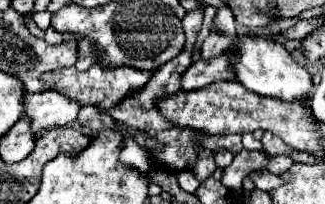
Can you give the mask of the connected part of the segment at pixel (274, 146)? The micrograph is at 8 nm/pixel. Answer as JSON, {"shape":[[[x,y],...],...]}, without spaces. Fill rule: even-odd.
{"shape":[[[265,133],[263,139],[261,139],[261,143],[263,143],[265,151],[271,153],[271,155],[289,155],[289,157],[295,157],[295,161],[297,161],[297,159],[303,161],[303,159],[309,157],[309,153],[299,153],[299,151],[295,151],[293,147],[285,145],[285,141],[281,141],[279,137],[275,137],[273,133]],[[297,155],[301,155],[301,157],[297,157]]]}

